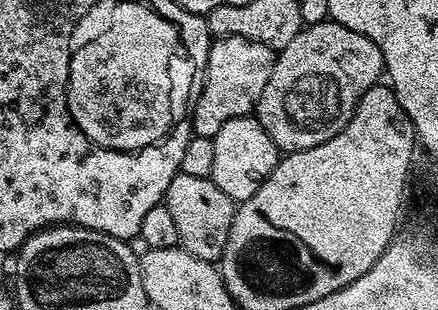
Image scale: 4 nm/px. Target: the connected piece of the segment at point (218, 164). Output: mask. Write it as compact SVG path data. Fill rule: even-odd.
M253 115L241 116L224 122L224 126L220 126L220 134L212 139L214 154L209 179L236 202L252 198L252 194L260 190L260 186L268 178L268 174L272 174L280 159L280 150L276 142L268 138L268 130L264 130L264 126L260 126Z

